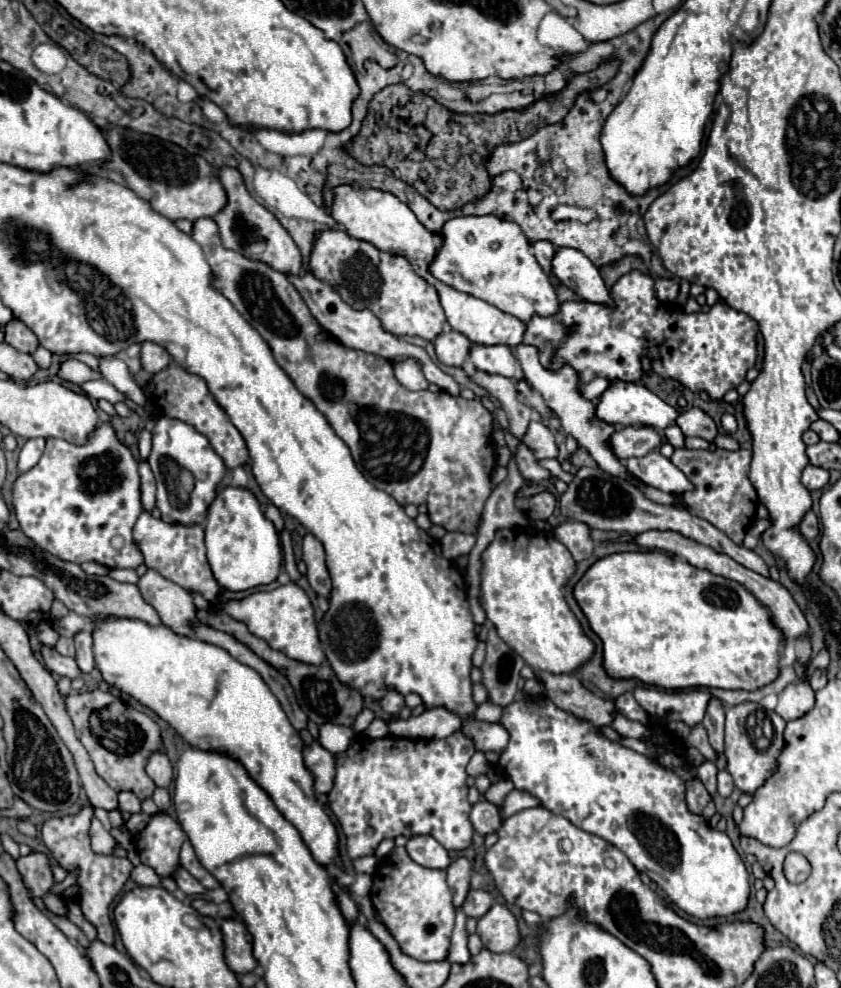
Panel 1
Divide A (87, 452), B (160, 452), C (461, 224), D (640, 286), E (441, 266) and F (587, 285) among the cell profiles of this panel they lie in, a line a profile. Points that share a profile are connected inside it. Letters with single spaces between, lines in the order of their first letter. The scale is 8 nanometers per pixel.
A
B
C E
D
F

